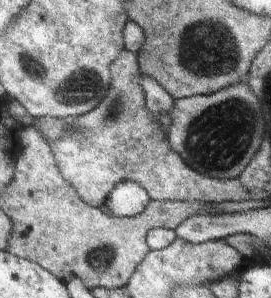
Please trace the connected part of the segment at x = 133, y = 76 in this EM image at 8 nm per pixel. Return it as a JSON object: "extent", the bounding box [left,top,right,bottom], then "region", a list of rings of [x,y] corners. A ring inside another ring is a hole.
{"extent":[46,49,247,207],"region":[[[123,49],[110,66],[111,82],[105,98],[91,112],[78,116],[74,120],[76,130],[71,135],[60,137],[56,141],[46,141],[58,162],[61,176],[77,191],[79,198],[92,207],[100,207],[105,197],[120,180],[138,182],[152,200],[158,201],[199,201],[200,203],[220,203],[228,200],[247,200],[247,189],[239,179],[212,179],[193,170],[167,142],[166,124],[157,120],[145,106],[146,100],[141,86],[142,72],[136,53]]]}

